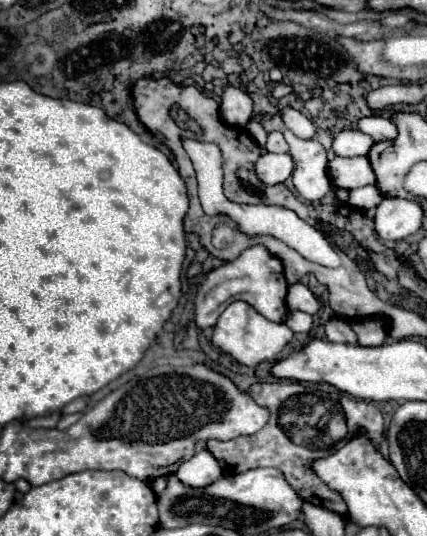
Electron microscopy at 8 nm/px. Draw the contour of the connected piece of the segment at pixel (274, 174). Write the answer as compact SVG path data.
M264 152L256 162L256 176L264 184L280 184L292 174L292 170L294 170L294 162L290 154Z

